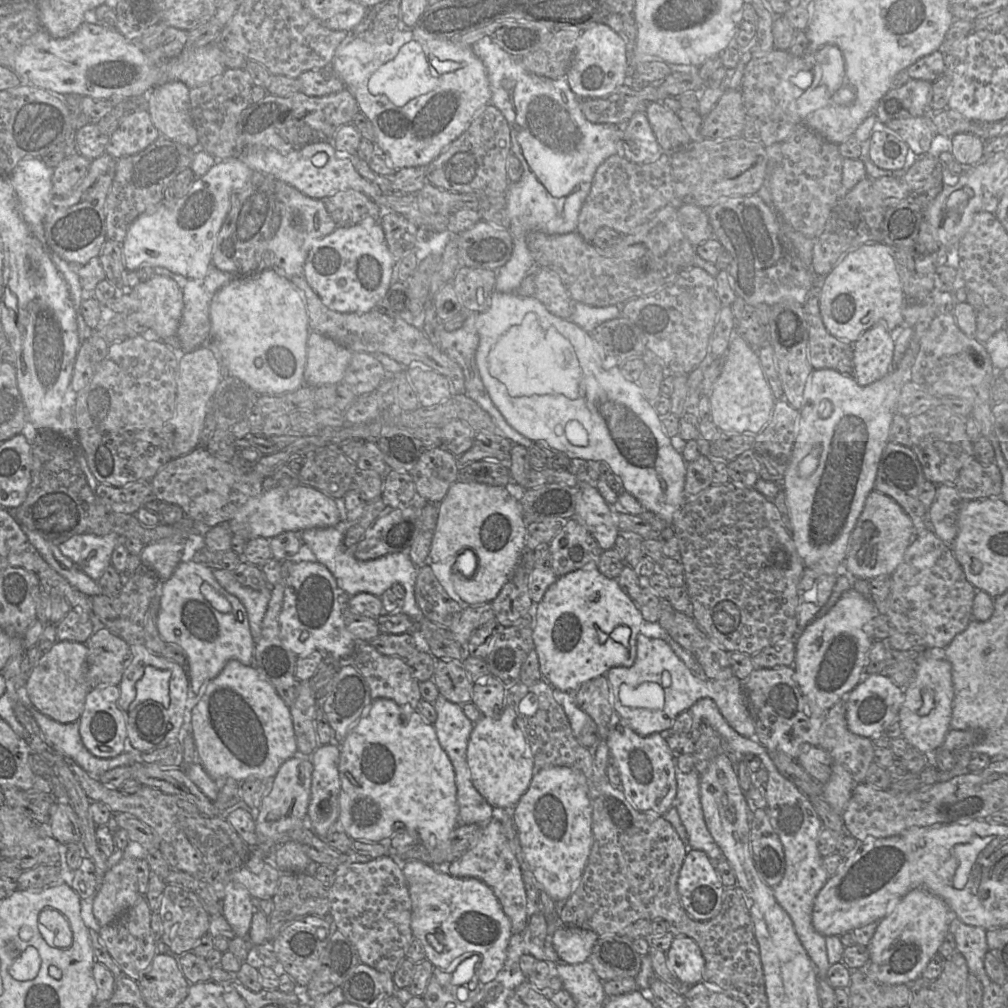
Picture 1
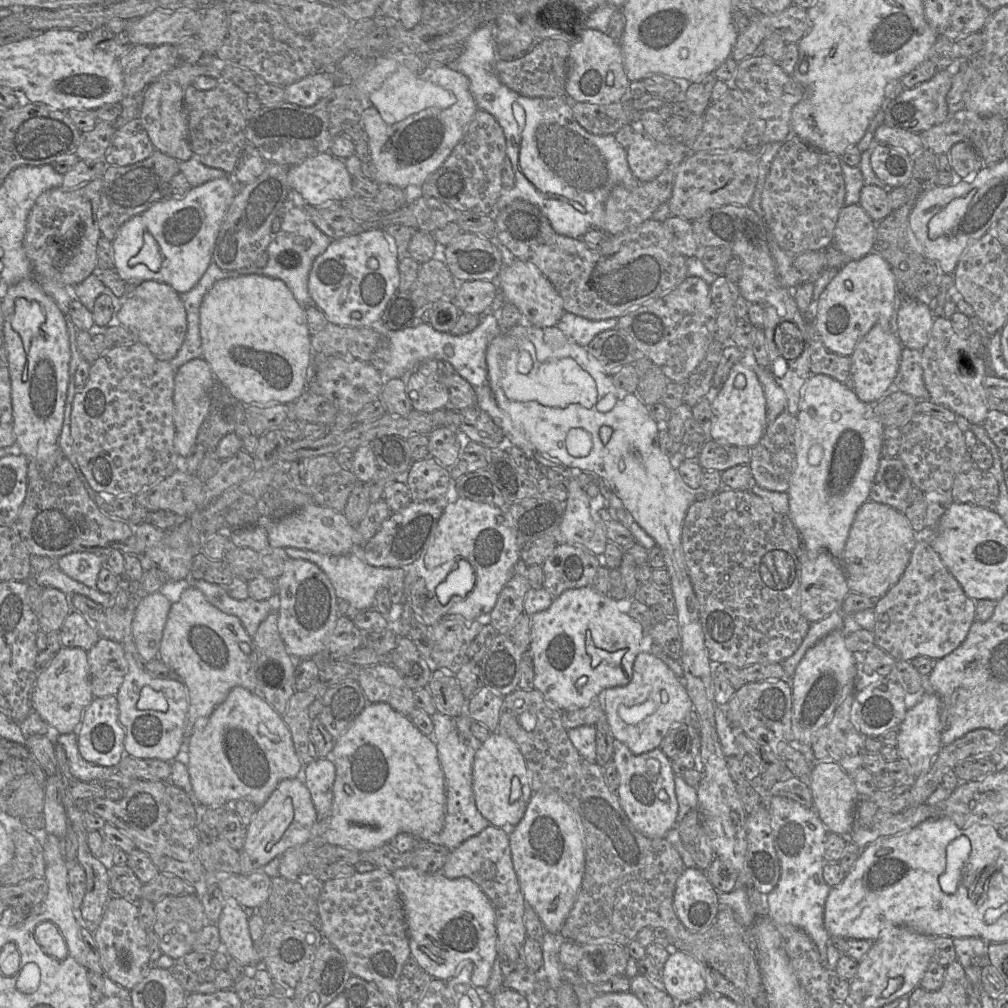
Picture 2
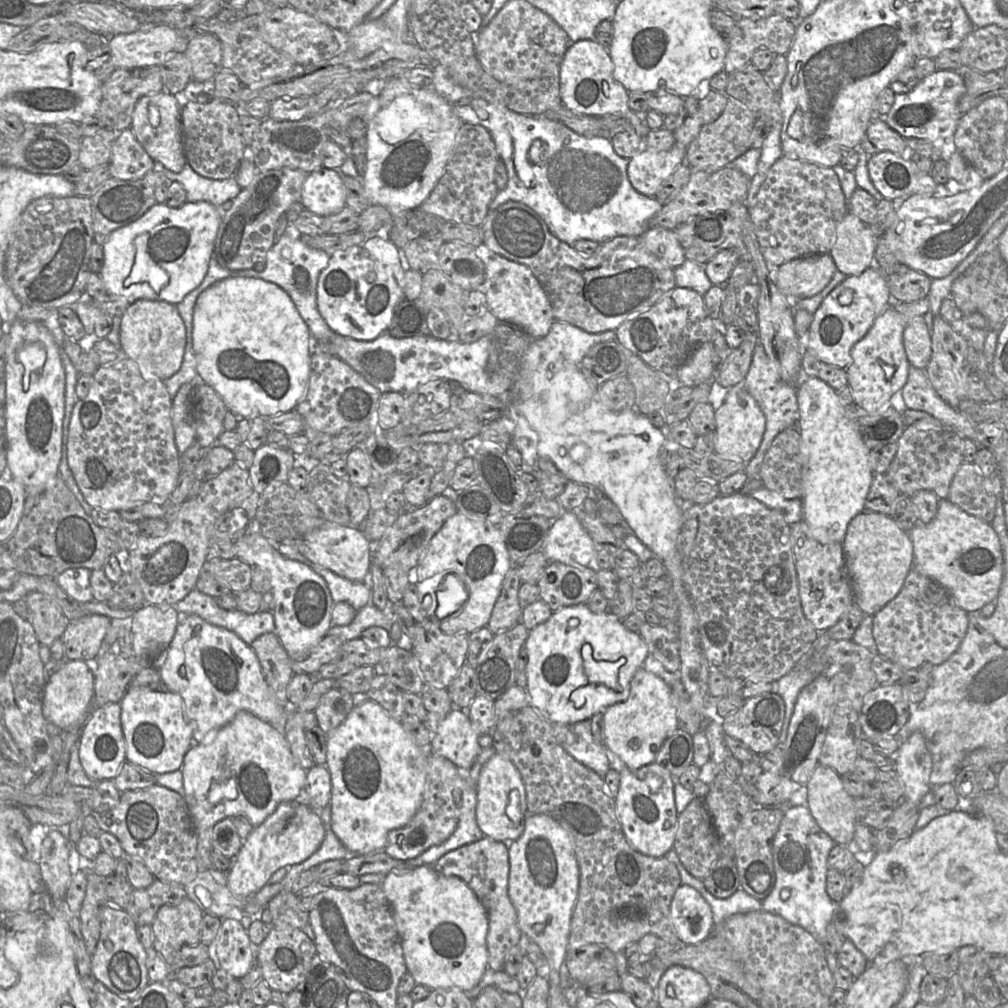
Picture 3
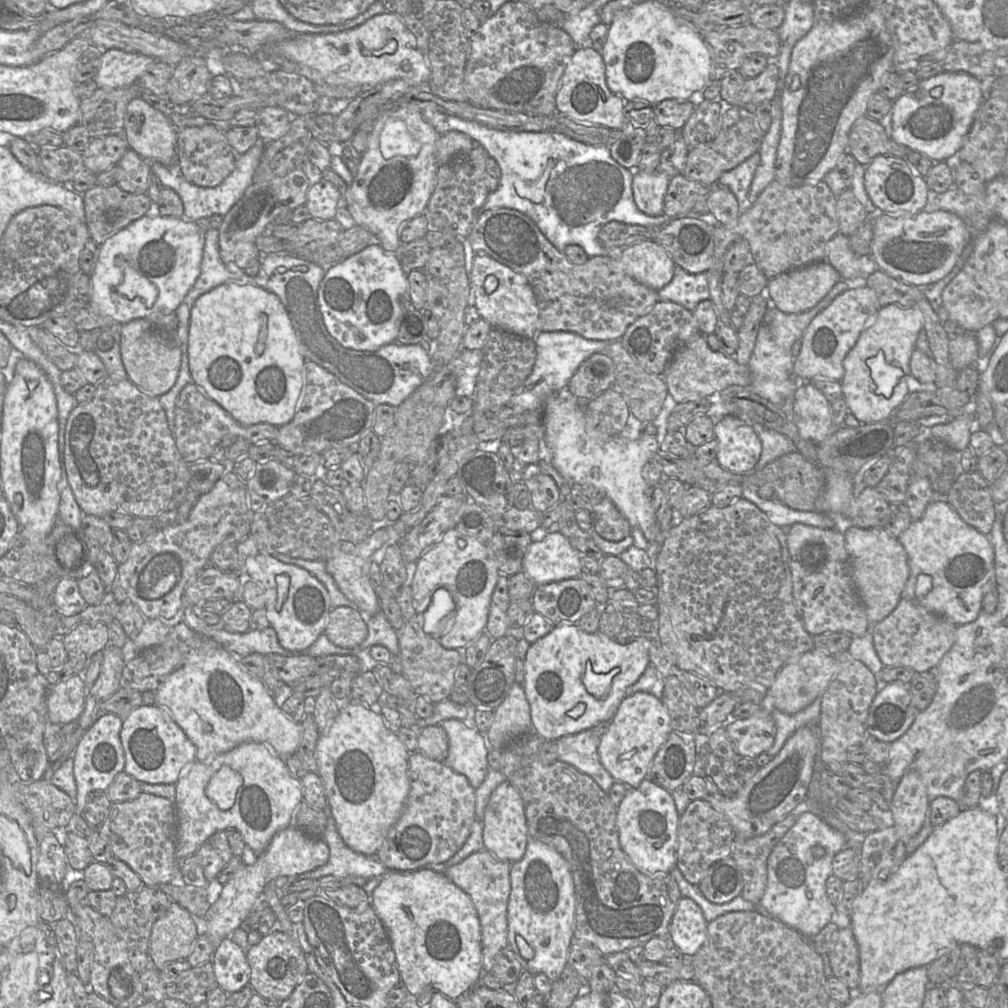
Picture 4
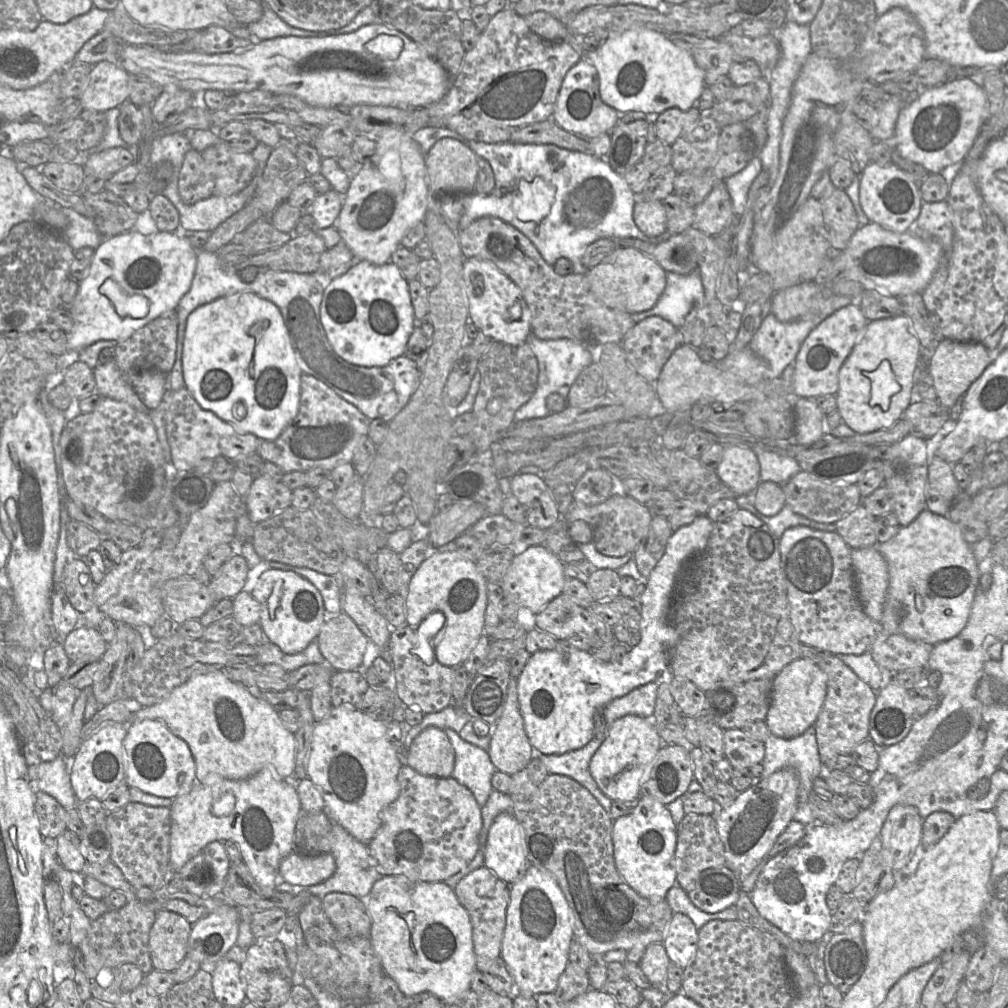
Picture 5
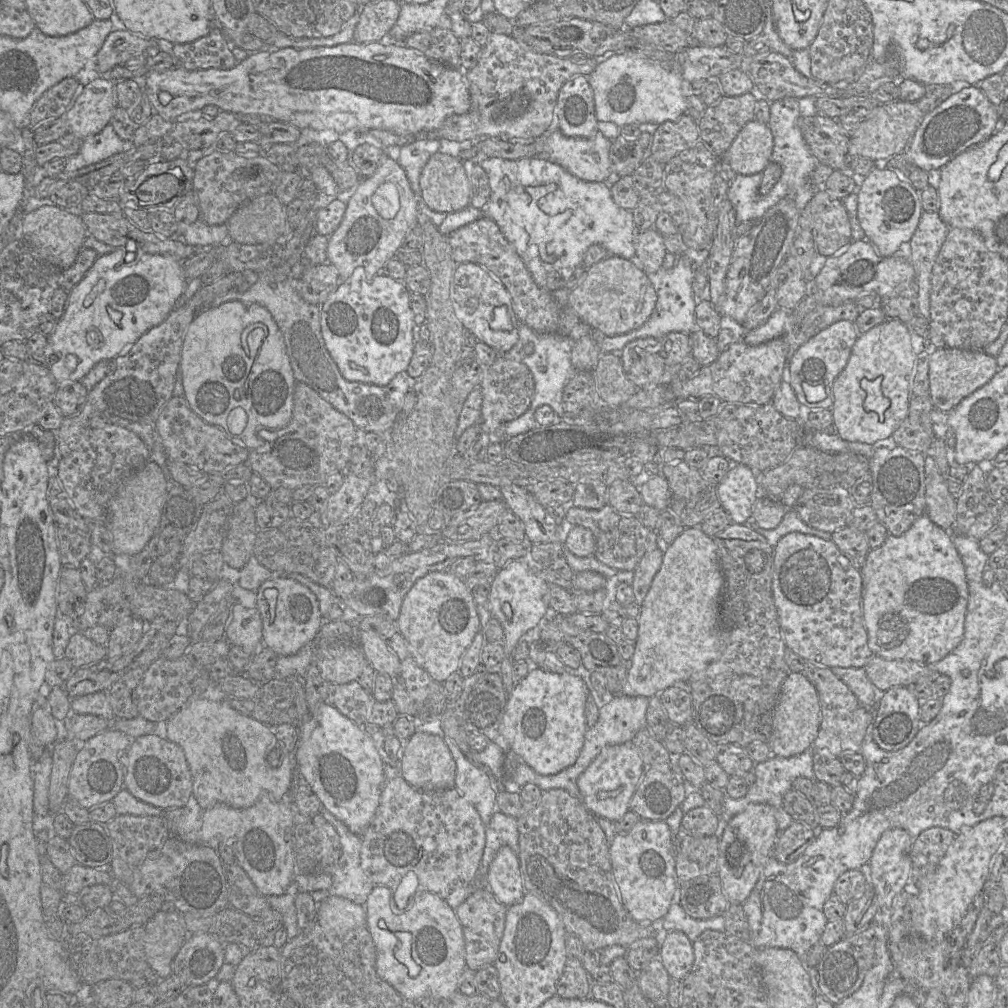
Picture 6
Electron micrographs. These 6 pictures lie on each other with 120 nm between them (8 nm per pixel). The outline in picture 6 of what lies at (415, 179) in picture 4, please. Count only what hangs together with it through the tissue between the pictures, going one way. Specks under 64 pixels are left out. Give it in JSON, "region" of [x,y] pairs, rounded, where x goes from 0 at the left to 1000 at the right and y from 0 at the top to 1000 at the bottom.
{"region":[[[387,155],[367,176],[359,178],[347,191],[341,215],[334,228],[326,235],[324,259],[330,262],[336,273],[336,282],[344,279],[351,268],[359,265],[364,279],[379,271],[381,263],[396,248],[406,229],[416,221],[416,205],[412,191],[409,189],[401,168]]]}

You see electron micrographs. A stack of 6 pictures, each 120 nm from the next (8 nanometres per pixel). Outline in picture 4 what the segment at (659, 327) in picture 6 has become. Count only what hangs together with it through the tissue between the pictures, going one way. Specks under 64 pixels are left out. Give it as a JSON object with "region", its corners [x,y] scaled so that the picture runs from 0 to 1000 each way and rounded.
{"region":[[[670,264],[665,280],[653,290],[653,299],[666,299],[688,310],[692,301],[703,297],[701,272],[686,272]]]}

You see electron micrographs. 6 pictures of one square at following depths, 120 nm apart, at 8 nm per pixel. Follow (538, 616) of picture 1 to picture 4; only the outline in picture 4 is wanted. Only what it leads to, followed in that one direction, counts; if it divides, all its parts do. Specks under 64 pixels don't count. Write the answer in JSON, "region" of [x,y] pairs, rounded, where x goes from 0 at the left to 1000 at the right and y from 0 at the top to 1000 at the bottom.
{"region":[[[570,618],[550,621],[543,630],[526,639],[522,649],[518,680],[526,699],[529,725],[541,734],[552,735],[559,730],[587,723],[596,715],[605,715],[621,691],[622,683],[635,673],[645,659],[644,644],[642,633],[633,633],[618,640],[594,625],[582,628]]]}

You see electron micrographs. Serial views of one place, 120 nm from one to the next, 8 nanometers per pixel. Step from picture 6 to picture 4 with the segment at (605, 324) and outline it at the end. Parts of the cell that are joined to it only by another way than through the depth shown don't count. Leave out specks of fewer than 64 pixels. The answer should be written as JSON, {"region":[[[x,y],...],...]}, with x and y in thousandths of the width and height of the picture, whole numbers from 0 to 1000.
{"region":[[[646,238],[621,244],[612,258],[622,273],[652,290],[665,280],[670,268],[659,246]]]}

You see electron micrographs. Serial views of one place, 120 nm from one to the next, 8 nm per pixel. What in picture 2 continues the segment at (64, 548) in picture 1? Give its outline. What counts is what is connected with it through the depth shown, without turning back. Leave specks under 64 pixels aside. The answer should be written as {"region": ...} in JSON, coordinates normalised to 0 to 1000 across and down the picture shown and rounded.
{"region":[[[71,548],[57,555],[57,561],[69,573],[96,583],[97,569],[104,561],[104,554],[91,548]]]}

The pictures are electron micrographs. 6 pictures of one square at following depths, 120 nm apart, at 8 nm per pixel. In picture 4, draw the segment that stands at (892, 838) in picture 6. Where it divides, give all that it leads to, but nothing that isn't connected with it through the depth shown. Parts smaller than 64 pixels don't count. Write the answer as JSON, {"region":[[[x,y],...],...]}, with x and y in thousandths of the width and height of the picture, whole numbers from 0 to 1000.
{"region":[[[900,765],[889,778],[883,801],[885,818],[895,834],[901,836],[914,823],[922,798],[914,772],[909,766]]]}

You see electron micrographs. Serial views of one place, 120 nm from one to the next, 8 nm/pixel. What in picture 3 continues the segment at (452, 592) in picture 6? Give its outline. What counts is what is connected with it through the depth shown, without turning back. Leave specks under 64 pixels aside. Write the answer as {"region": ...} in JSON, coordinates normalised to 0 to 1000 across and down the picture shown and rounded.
{"region":[[[452,509],[444,514],[431,531],[416,560],[405,566],[405,577],[413,579],[419,599],[422,590],[433,589],[436,580],[444,569],[453,570],[461,579],[465,592],[453,607],[436,616],[437,623],[444,630],[466,630],[484,620],[501,570],[508,562],[494,523],[479,517],[469,517]]]}

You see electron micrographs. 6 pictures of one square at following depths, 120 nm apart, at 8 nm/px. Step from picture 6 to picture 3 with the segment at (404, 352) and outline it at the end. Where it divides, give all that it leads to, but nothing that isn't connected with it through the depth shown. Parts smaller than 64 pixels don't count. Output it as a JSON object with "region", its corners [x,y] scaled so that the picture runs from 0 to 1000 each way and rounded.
{"region":[[[368,234],[359,242],[327,253],[314,279],[315,309],[330,329],[354,337],[371,337],[383,329],[391,305],[402,295],[401,277],[394,244],[387,237]]]}

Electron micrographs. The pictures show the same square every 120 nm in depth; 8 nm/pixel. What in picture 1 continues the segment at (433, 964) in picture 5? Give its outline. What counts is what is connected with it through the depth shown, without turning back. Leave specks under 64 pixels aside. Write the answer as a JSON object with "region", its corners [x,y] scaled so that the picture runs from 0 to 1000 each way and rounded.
{"region":[[[416,854],[404,855],[399,861],[399,865],[408,892],[410,930],[418,935],[423,951],[431,959],[442,961],[451,950],[459,946],[473,946],[475,947],[475,958],[472,963],[474,972],[477,975],[490,972],[500,958],[508,923],[507,915],[489,883],[475,872],[450,870],[444,867],[441,862],[433,862]]]}

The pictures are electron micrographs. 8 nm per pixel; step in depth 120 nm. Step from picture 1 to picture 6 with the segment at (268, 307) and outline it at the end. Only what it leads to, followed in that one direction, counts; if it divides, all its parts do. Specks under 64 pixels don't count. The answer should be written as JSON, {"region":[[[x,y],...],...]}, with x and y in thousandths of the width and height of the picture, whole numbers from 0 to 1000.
{"region":[[[231,298],[214,305],[202,307],[188,320],[182,336],[178,362],[181,370],[182,393],[188,405],[199,416],[217,424],[232,439],[242,441],[247,447],[267,441],[278,434],[276,429],[280,428],[288,420],[291,409],[291,390],[294,376],[287,358],[280,329],[269,311],[263,305],[254,301]]]}

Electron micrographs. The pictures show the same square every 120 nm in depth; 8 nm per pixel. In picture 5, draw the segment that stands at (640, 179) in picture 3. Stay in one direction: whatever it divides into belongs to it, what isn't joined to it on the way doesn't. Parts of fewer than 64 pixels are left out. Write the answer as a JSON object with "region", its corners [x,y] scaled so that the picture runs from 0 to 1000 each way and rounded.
{"region":[[[632,199],[628,217],[633,227],[645,238],[662,231],[662,216],[657,199]]]}

